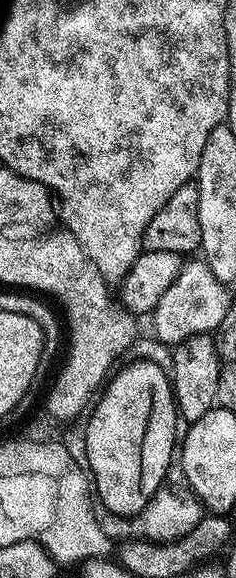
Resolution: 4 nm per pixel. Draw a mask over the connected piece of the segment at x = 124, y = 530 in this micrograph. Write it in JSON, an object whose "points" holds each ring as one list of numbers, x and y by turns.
{"points":[[179,465,169,468,165,481,156,491,155,497,140,514,113,519,110,511,102,507,96,508,95,513,99,529,107,535,110,541,119,543,142,538,148,542,170,543,172,540,186,536,205,516,201,499,191,489]]}

